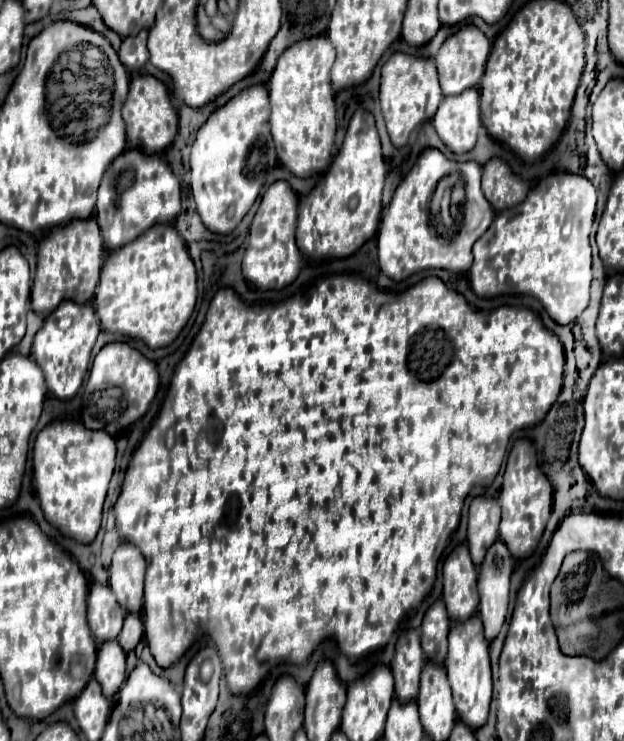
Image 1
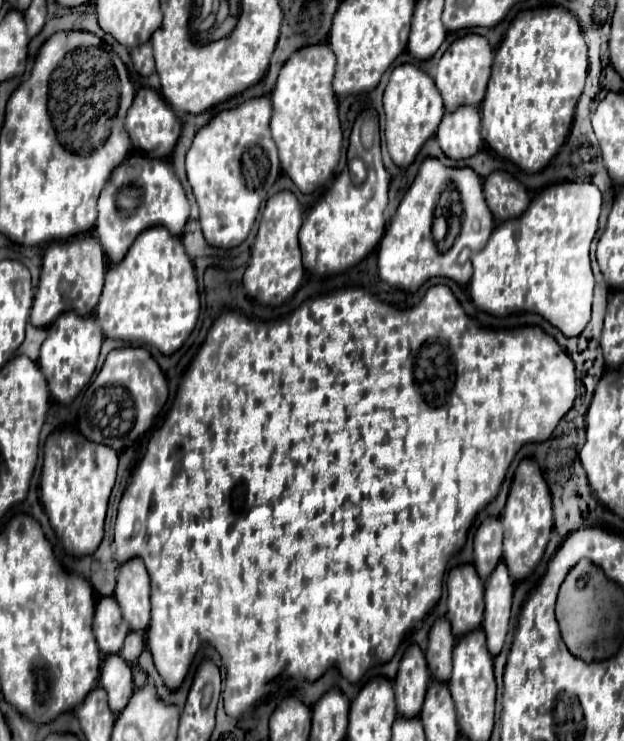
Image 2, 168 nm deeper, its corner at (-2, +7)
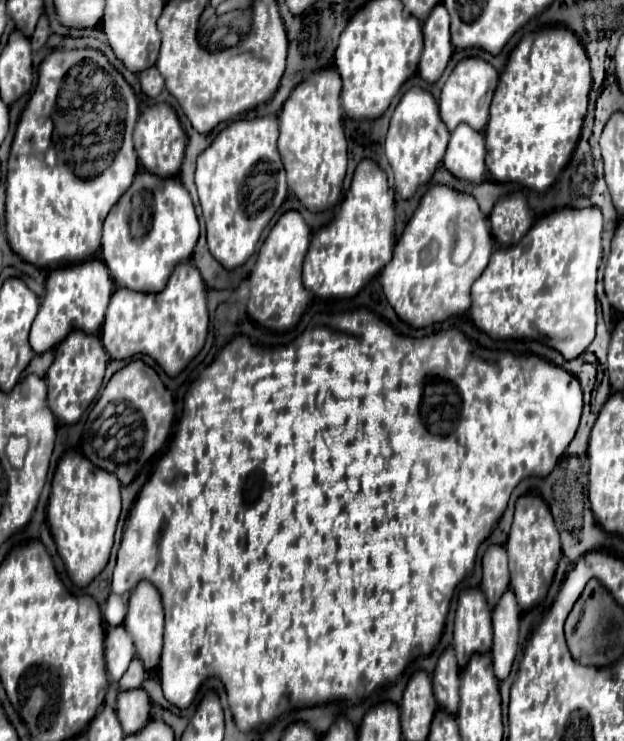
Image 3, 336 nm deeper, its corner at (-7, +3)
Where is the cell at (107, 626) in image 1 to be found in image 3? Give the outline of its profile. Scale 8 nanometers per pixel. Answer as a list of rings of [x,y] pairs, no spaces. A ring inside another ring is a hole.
[[[108,627],[106,631],[106,667],[114,683],[118,683],[120,677],[126,673],[134,655],[136,655],[134,643],[132,643],[132,637],[126,633],[126,629]]]

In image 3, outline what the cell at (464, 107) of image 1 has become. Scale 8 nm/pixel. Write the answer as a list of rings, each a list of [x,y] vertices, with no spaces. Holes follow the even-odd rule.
[[[458,125],[450,135],[448,151],[444,157],[444,167],[462,181],[482,183],[486,177],[486,147],[482,133],[470,129],[468,125]]]

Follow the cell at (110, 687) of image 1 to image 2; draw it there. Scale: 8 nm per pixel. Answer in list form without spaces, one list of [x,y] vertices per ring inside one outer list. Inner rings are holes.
[[[117,653],[115,657],[105,657],[101,665],[99,683],[107,691],[109,707],[113,709],[113,713],[119,713],[133,693],[131,665],[127,665],[127,661],[123,661],[123,657]]]

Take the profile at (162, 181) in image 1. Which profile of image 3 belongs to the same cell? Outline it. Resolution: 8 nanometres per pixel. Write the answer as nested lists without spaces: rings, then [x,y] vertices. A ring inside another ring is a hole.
[[[142,171],[136,175],[130,189],[120,197],[120,201],[106,217],[102,235],[102,261],[108,265],[108,271],[118,287],[126,287],[140,293],[160,293],[160,289],[164,289],[164,285],[168,283],[172,269],[180,261],[188,261],[192,257],[198,237],[200,237],[198,217],[190,193],[184,189],[184,185],[180,185],[176,177],[160,179],[148,171]]]

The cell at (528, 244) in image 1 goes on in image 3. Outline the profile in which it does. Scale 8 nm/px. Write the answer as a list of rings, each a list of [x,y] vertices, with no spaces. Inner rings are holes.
[[[598,207],[560,209],[540,221],[518,245],[498,247],[480,279],[472,285],[470,317],[492,339],[546,339],[564,359],[582,355],[596,335],[596,273],[602,259],[602,215]]]

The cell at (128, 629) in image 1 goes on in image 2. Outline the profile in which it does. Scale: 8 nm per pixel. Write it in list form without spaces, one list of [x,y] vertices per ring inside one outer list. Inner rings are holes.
[[[131,631],[131,633],[127,635],[127,641],[123,643],[123,649],[121,649],[119,655],[121,655],[129,665],[133,665],[133,663],[137,661],[139,653],[143,651],[143,647],[145,647],[143,633],[135,633],[135,631]]]

